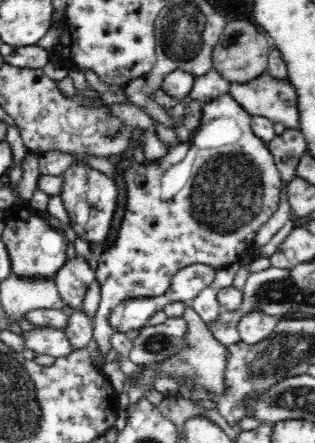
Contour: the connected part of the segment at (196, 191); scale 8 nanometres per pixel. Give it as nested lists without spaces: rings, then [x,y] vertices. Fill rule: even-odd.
[[[229,92],[221,94],[218,98],[203,105],[201,125],[197,131],[193,132],[189,142],[174,141],[172,143],[177,143],[177,145],[169,146],[167,156],[154,160],[153,163],[147,165],[135,163],[124,174],[128,194],[125,215],[120,226],[120,232],[118,232],[118,240],[116,240],[116,244],[114,244],[112,248],[108,248],[108,250],[106,250],[106,252],[104,251],[102,256],[100,256],[98,260],[98,270],[96,270],[96,277],[101,287],[101,302],[94,316],[93,338],[97,344],[100,359],[92,359],[92,362],[97,370],[103,370],[103,366],[106,364],[106,357],[112,348],[110,339],[112,334],[114,334],[114,330],[110,328],[109,315],[114,311],[114,308],[127,299],[156,297],[165,294],[169,290],[168,288],[170,287],[172,278],[182,268],[194,264],[206,264],[218,270],[239,263],[240,259],[247,256],[248,251],[253,247],[254,238],[262,224],[268,222],[268,218],[274,216],[274,212],[276,212],[278,203],[280,202],[280,191],[283,188],[282,181],[280,181],[280,173],[278,169],[276,169],[276,165],[274,165],[274,159],[272,159],[272,153],[270,153],[268,143],[260,140],[260,138],[253,133],[250,120],[251,114],[247,110],[244,110]]]

